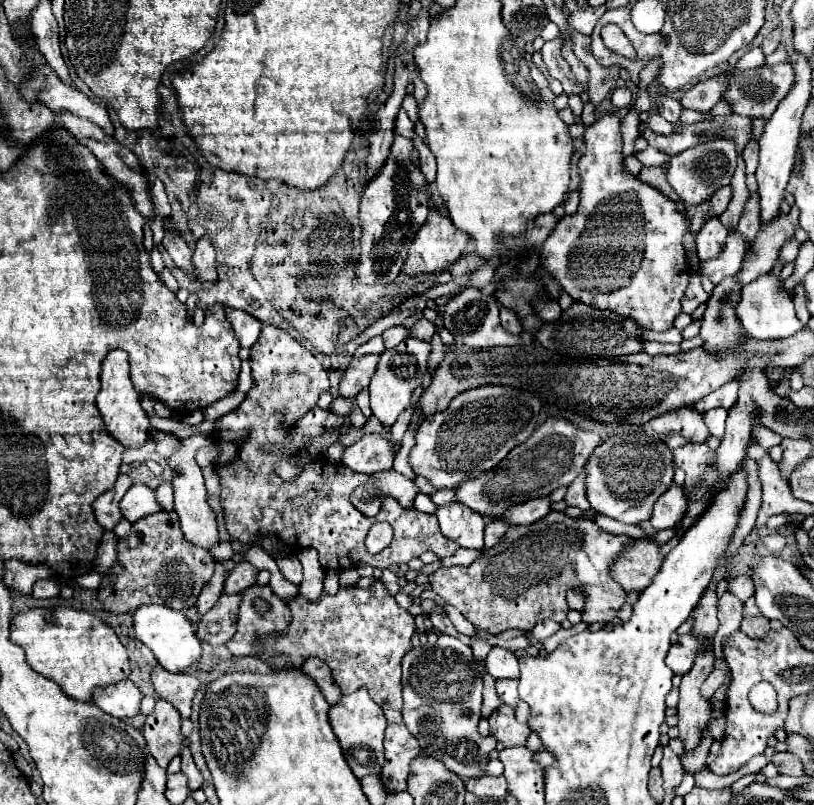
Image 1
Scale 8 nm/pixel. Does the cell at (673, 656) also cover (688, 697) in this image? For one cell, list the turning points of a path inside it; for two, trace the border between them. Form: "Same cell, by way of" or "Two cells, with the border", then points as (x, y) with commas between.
Two cells, with the border (682, 676), (685, 675), (685, 673), (688, 673), (693, 668), (695, 659), (698, 657), (698, 654), (702, 652), (703, 647), (705, 646)

